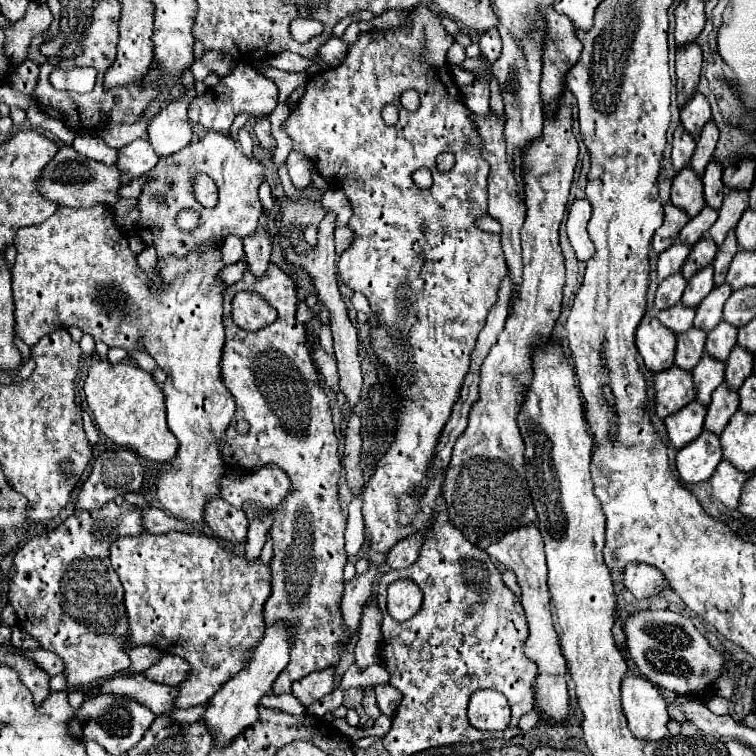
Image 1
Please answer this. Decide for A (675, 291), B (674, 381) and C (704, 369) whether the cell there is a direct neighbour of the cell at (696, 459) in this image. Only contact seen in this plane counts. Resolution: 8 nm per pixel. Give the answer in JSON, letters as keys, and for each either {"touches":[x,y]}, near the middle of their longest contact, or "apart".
{"A":"apart","B":"apart","C":"apart"}

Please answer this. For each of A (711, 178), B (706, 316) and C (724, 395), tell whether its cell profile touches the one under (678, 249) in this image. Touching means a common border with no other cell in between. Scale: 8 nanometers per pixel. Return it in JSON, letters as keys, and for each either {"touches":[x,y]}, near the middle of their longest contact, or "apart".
{"A":"apart","B":"apart","C":"apart"}

